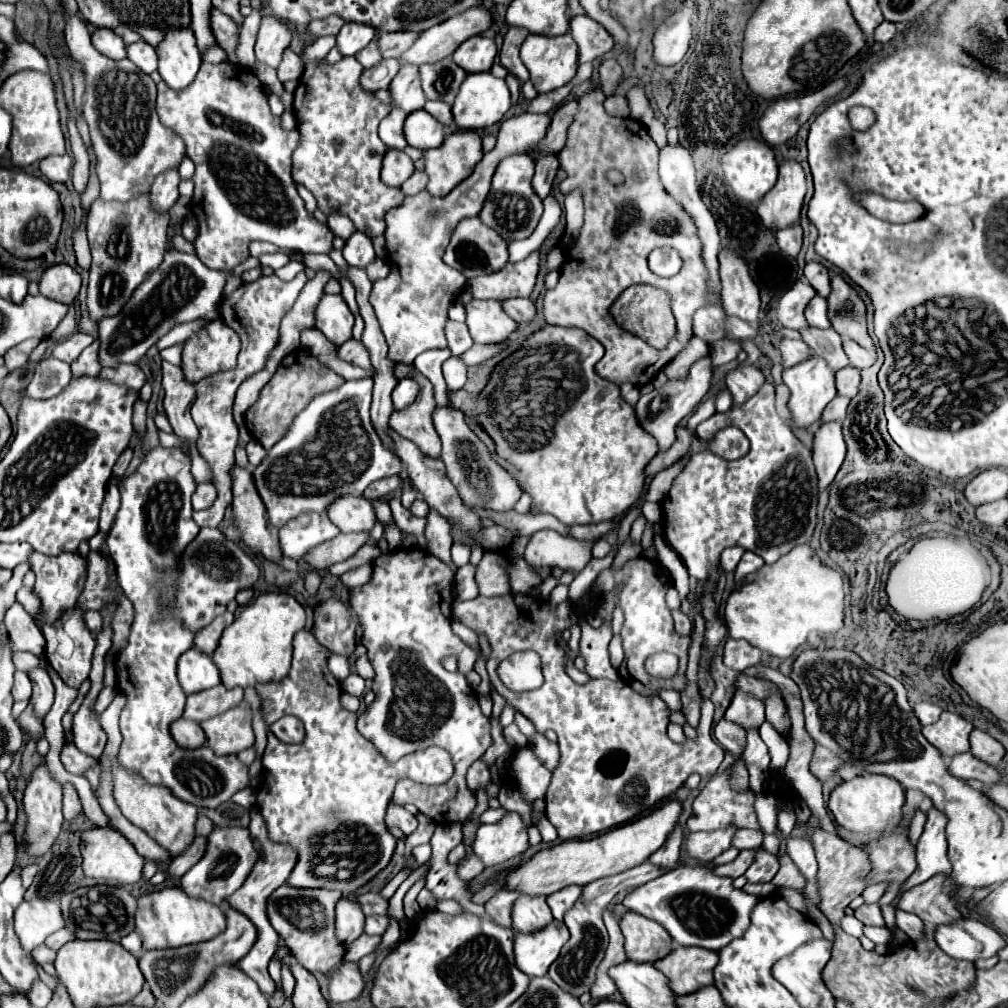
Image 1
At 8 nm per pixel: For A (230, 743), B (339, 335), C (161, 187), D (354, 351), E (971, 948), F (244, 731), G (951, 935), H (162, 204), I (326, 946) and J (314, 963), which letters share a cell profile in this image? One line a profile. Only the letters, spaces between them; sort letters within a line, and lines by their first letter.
A F
B
C H
D
E G
I J

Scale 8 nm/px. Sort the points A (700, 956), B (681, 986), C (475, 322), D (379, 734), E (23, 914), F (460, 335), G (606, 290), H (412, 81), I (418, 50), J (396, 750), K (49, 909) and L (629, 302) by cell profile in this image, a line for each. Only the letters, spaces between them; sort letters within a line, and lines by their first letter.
A B
C
D J
E K
F
G
H
I
L

